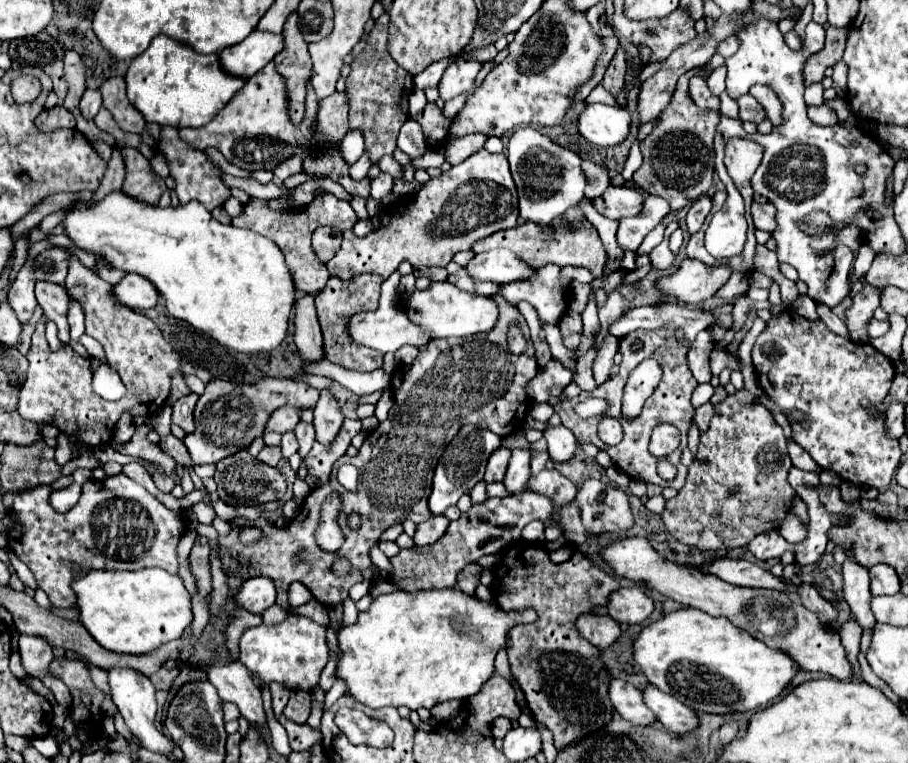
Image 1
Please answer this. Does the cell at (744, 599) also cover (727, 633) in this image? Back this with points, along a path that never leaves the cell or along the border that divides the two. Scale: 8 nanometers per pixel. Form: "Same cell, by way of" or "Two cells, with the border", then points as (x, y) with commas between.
Two cells, with the border (683, 608), (699, 609), (712, 617), (727, 617), (736, 627), (747, 631), (756, 639), (763, 641), (768, 647), (780, 649), (780, 651)

